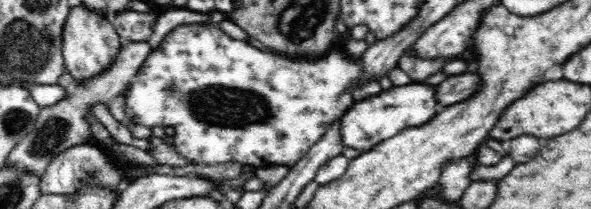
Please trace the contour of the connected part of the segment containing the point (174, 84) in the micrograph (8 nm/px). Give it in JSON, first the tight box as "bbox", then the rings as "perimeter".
{"bbox":[124,23,367,168],"perimeter":[[[213,23],[180,24],[172,28],[171,32],[159,43],[159,46],[149,53],[141,68],[127,85],[126,93],[124,94],[126,102],[124,111],[129,120],[137,122],[137,124],[143,124],[147,128],[157,125],[173,127],[175,133],[172,144],[176,148],[177,153],[195,163],[210,164],[212,167],[228,161],[237,161],[244,166],[248,164],[257,168],[267,164],[293,166],[326,134],[326,130],[332,125],[332,122],[341,117],[354,104],[355,100],[346,92],[349,86],[361,87],[363,84],[367,84],[367,82],[362,80],[362,59],[351,58],[339,45],[331,48],[329,52],[325,52],[319,58],[288,56],[277,52],[268,53],[267,51],[261,51],[256,47],[254,48],[249,42],[235,40],[228,34],[225,34],[221,27]]]}

